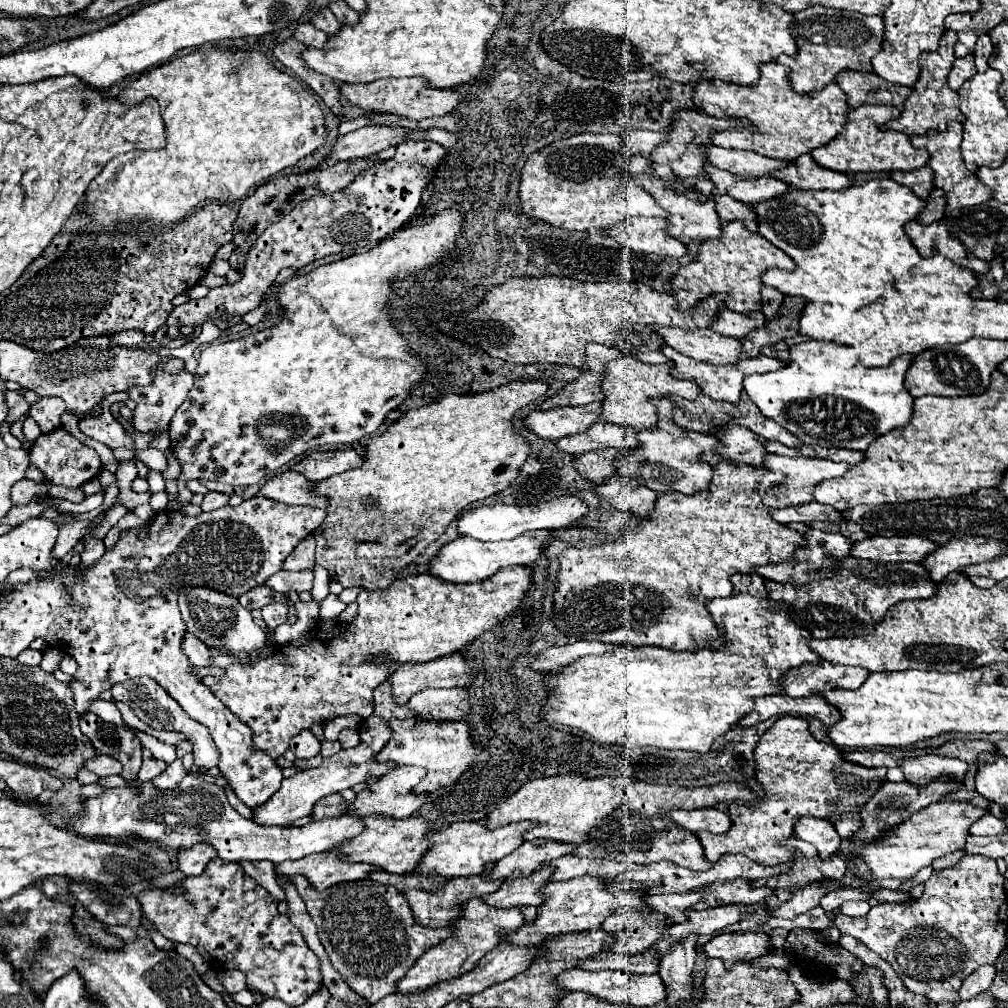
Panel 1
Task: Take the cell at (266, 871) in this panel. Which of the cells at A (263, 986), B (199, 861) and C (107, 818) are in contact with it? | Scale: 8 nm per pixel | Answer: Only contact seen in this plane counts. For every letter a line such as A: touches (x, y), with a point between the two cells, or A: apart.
A: touches (258, 883)
B: apart
C: touches (258, 860)

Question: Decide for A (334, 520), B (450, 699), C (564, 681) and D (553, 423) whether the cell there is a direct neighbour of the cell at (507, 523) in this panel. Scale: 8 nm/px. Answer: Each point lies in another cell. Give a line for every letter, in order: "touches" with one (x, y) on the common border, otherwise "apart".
A: touches (463, 510)
B: apart
C: apart
D: apart

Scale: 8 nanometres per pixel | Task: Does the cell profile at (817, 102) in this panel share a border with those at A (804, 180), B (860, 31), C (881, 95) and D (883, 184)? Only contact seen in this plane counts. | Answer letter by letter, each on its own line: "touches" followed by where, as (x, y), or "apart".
A: touches (799, 156)
B: touches (793, 88)
C: touches (843, 93)
D: apart

